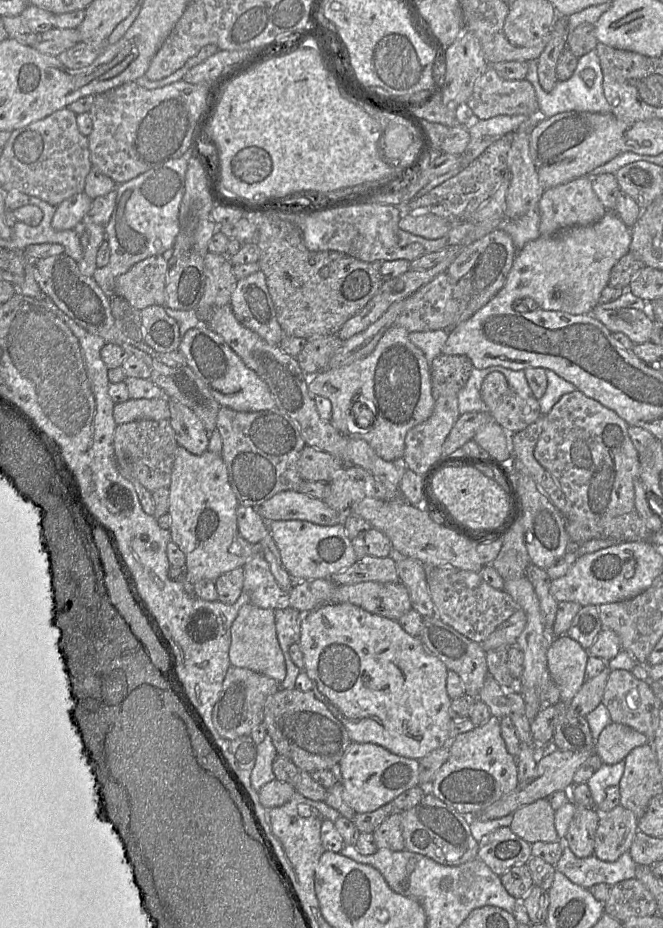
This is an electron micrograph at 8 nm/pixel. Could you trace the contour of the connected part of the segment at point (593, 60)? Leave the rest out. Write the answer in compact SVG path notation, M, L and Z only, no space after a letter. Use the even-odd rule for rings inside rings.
M595 49L580 57L573 75L565 81L558 80L553 90L550 92L546 92L539 83L537 60L531 60L527 63L528 72L525 79L529 81L535 89L539 111L538 113L528 117L526 121L521 124L518 130L524 130L529 133L529 131L543 118L552 117L556 114L567 111L584 111L601 114L611 113L611 107L609 106L603 92L603 73L600 60ZM586 68L591 68L596 73L596 77L592 85L586 84L582 79L582 71Z

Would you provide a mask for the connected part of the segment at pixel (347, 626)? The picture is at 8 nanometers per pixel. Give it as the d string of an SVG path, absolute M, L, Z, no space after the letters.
M350 603L325 604L309 613L304 613L298 643L303 653L304 670L313 683L313 693L316 698L323 702L333 715L342 722L353 743L377 744L391 753L417 760L420 760L431 751L443 746L449 746L450 750L449 725L452 719L449 714L449 709L452 699L446 690L449 670L437 656L425 648L419 637L408 634L396 620L372 614Z

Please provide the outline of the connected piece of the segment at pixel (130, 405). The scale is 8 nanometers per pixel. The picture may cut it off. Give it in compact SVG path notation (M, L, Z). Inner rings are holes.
M167 396L153 399L132 399L116 403L114 420L117 425L137 420L169 420L171 416Z

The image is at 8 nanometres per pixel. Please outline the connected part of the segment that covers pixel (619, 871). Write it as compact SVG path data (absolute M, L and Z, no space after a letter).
M565 846L555 868L572 883L590 889L599 883L605 883L611 887L623 880L635 878L636 866L628 852L614 862L606 862L595 855L579 858L568 846Z

